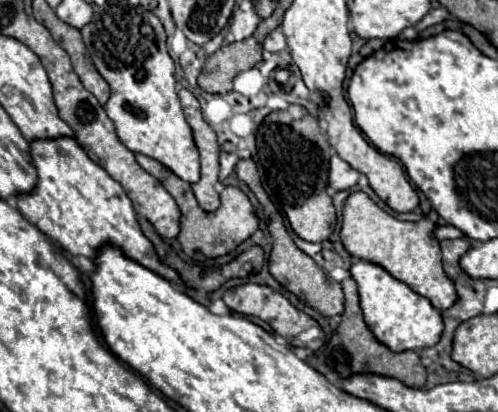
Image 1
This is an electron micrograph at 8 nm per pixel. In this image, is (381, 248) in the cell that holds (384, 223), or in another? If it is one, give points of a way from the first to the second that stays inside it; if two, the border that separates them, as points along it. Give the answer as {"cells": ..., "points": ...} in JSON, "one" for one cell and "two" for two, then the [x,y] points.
{"cells":"one","points":[[388,237]]}

